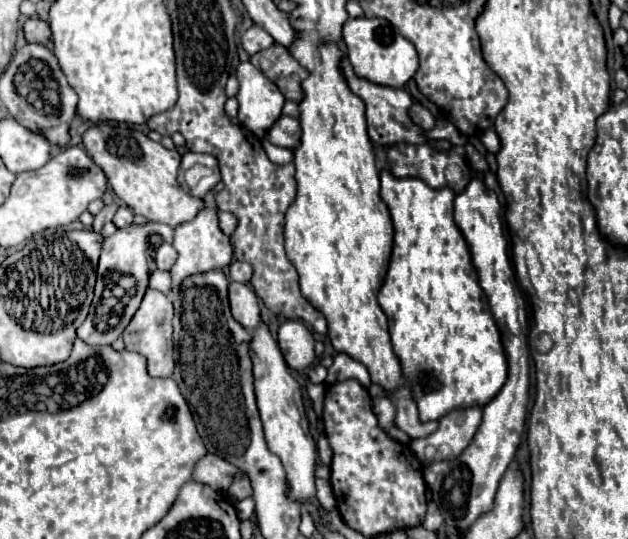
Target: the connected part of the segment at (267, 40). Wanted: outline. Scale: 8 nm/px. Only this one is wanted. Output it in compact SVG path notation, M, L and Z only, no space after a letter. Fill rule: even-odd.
M252 25L244 35L242 35L242 47L246 49L248 55L254 55L262 49L268 49L274 45L274 39L270 33L266 33L260 25Z

